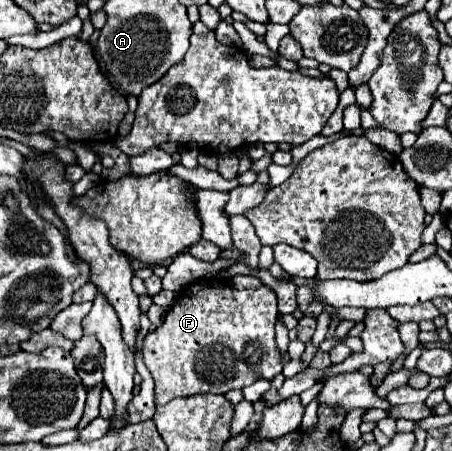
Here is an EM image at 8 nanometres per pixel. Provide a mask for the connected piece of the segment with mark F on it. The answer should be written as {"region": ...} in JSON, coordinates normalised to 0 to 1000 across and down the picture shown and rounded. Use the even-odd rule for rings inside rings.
{"region":[[[451,619],[412,636],[394,663],[363,716],[319,756],[319,809],[345,849],[345,898],[438,871],[496,876],[624,823],[624,783],[606,752],[611,654],[597,636],[527,643],[491,619]]]}

